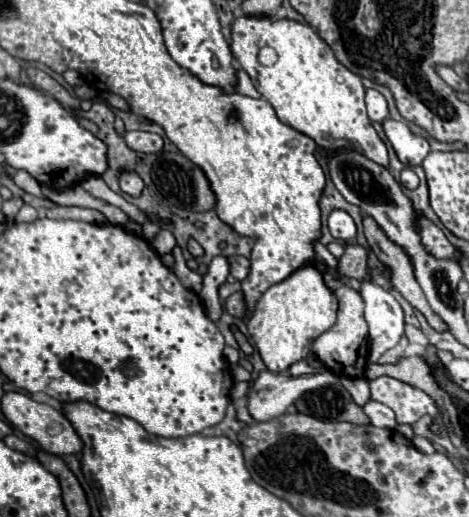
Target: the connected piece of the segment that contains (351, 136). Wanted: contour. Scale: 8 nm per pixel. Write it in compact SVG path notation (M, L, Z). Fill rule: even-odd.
M237 18L233 22L231 52L237 66L251 76L257 92L275 108L281 122L313 138L325 152L347 148L363 154L383 168L389 166L387 146L367 116L365 88L361 78L337 62L331 48L311 26L293 20ZM263 46L271 46L277 52L279 60L273 66L259 64L257 52ZM339 76L345 80L339 82Z

